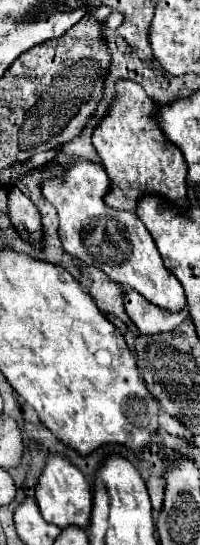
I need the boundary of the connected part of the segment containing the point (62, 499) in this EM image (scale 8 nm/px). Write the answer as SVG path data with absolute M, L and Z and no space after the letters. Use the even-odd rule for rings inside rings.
M48 453L46 465L36 481L36 503L40 507L44 521L54 523L60 529L68 525L78 525L86 529L90 523L90 511L92 511L92 487L86 481L84 473L74 463L70 463L66 455Z

